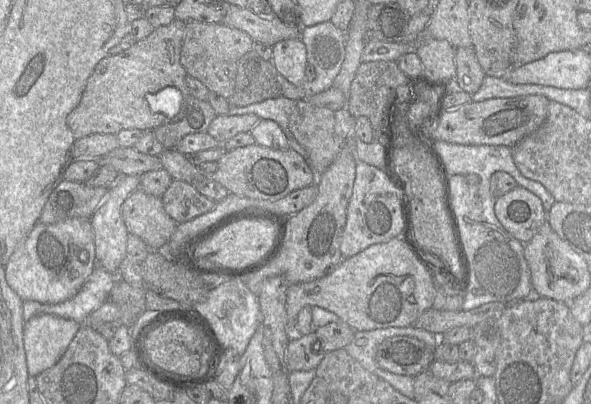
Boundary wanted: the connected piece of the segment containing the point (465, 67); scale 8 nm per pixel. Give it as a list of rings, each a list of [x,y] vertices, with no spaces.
[[[455,49],[455,63],[456,77],[453,86],[469,94],[477,92],[486,74],[477,60],[474,49]]]

